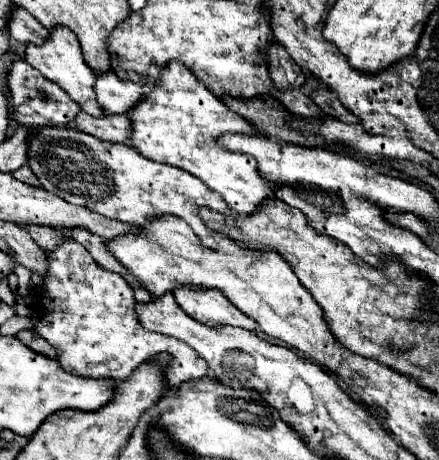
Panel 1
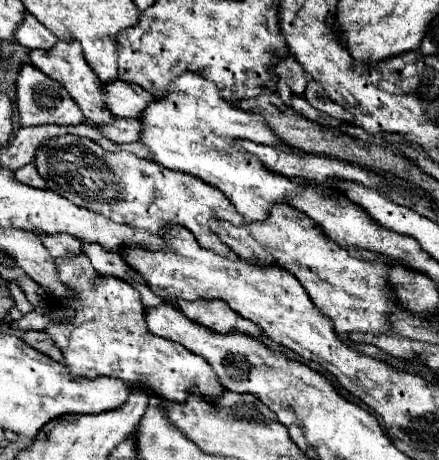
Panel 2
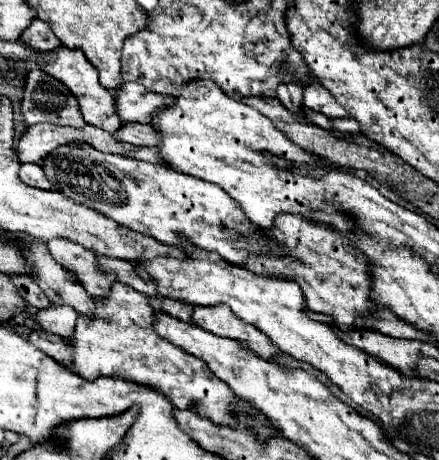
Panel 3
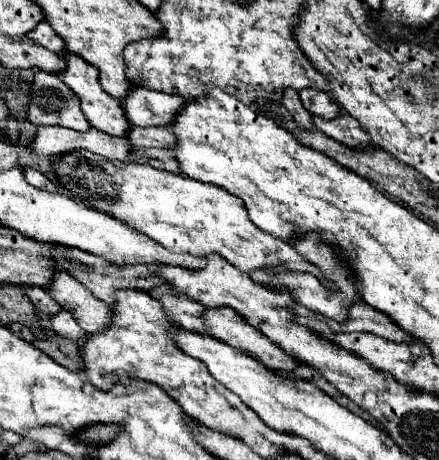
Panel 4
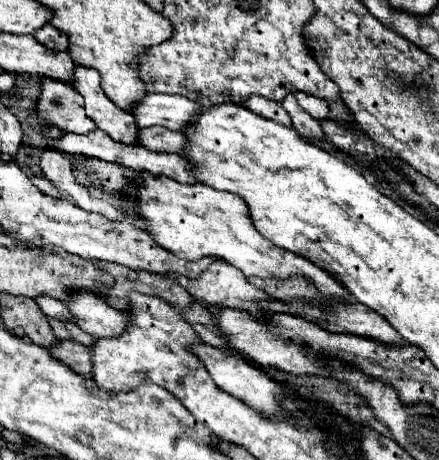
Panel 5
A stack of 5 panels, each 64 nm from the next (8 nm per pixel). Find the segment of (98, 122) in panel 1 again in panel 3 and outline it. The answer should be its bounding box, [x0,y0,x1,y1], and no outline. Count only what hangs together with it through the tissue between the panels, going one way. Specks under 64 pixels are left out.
[112,122,156,146]

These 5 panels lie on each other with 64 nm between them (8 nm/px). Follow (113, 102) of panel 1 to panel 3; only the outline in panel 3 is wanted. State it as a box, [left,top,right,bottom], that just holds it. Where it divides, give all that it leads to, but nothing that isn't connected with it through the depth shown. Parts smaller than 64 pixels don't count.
[116,82,172,124]

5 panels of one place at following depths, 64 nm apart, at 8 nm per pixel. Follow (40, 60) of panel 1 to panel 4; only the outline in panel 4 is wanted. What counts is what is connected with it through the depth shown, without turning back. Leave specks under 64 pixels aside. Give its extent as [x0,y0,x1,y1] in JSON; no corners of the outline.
[56,50,128,136]

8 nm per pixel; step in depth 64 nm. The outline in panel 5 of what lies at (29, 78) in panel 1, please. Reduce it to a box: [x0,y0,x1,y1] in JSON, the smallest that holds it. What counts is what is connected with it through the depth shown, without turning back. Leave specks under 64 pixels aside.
[34,78,96,134]

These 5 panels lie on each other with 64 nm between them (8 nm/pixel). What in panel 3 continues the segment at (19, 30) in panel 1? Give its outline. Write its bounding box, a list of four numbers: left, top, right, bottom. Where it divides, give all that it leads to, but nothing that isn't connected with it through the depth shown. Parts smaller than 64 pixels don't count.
[20,18,62,52]

